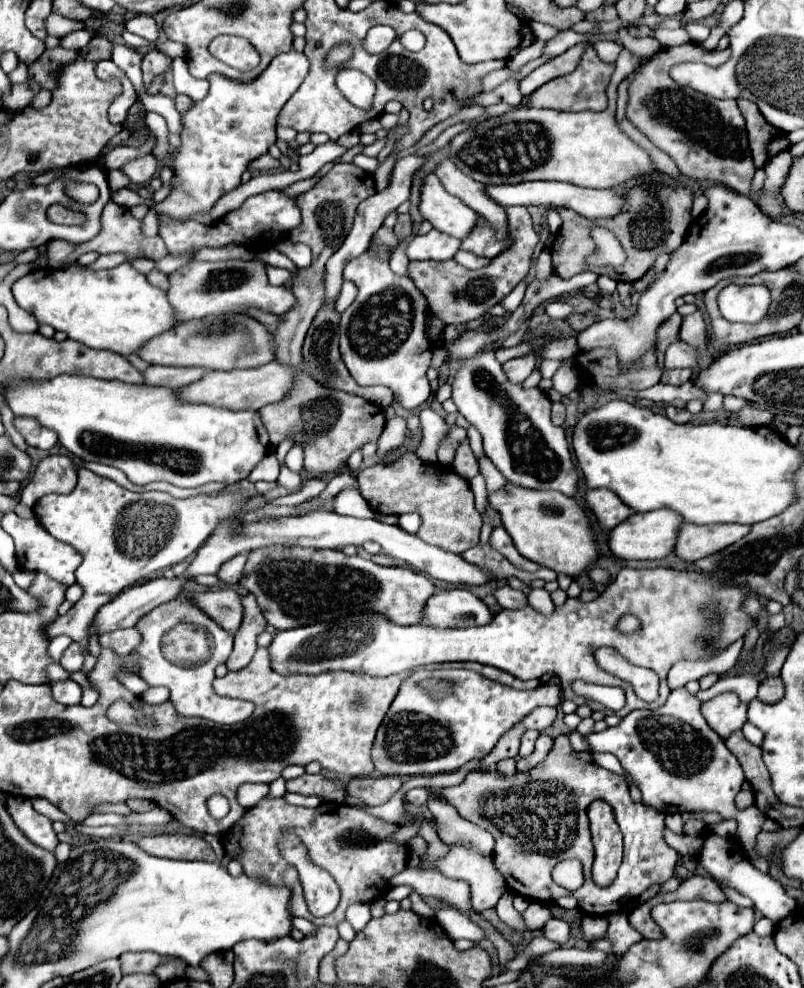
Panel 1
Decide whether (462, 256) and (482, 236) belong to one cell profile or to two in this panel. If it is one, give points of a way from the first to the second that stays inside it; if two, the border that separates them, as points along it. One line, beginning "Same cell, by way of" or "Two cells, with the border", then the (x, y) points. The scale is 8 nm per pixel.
Two cells, with the border (460, 250), (468, 251), (469, 253), (480, 255), (492, 260)

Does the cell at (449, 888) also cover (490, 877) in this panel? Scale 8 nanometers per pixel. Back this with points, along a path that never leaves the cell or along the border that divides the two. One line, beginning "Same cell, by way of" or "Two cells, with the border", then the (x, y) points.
Two cells, with the border (430, 868), (438, 869), (442, 874), (445, 874), (445, 877), (466, 881), (470, 885), (470, 898), (473, 909), (478, 914)

